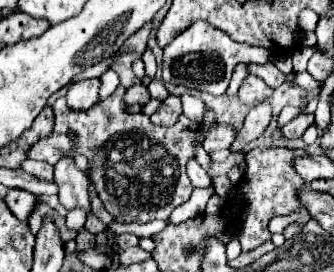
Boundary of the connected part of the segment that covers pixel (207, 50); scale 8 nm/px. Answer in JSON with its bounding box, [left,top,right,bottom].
[163,20,293,96]

